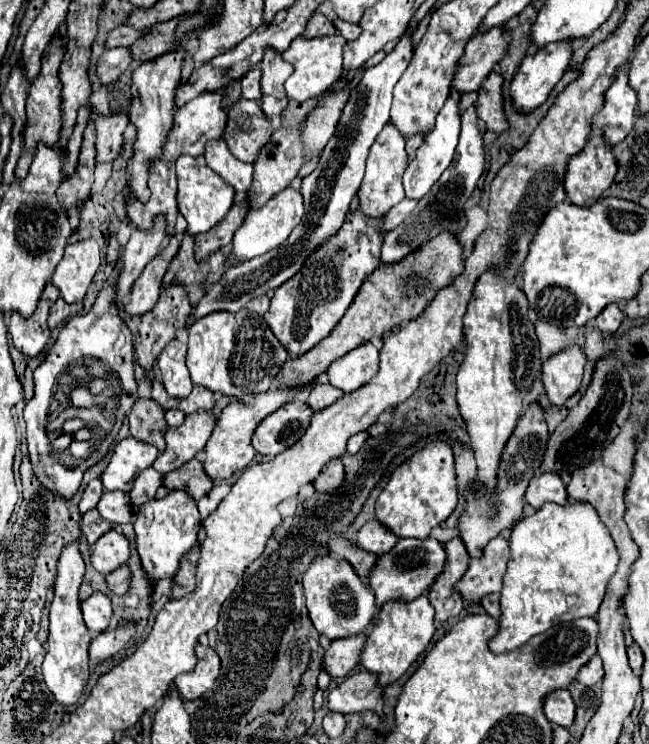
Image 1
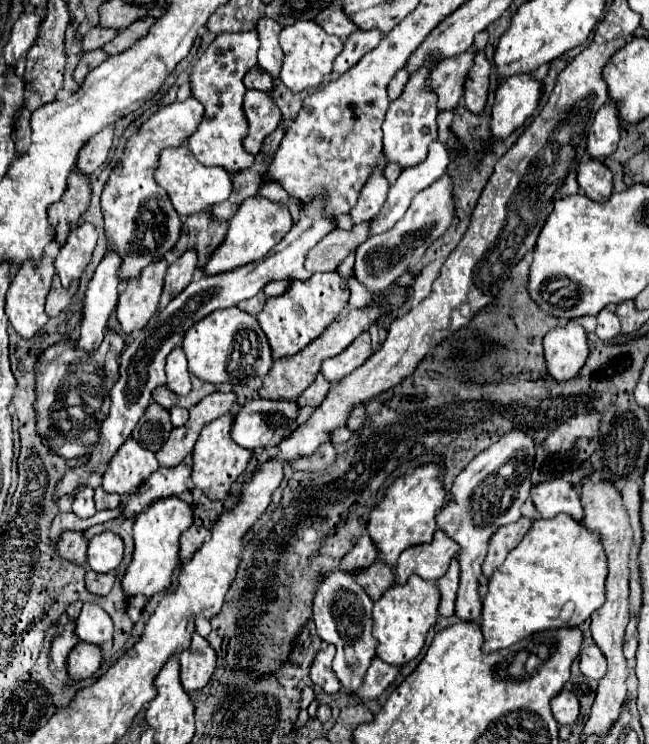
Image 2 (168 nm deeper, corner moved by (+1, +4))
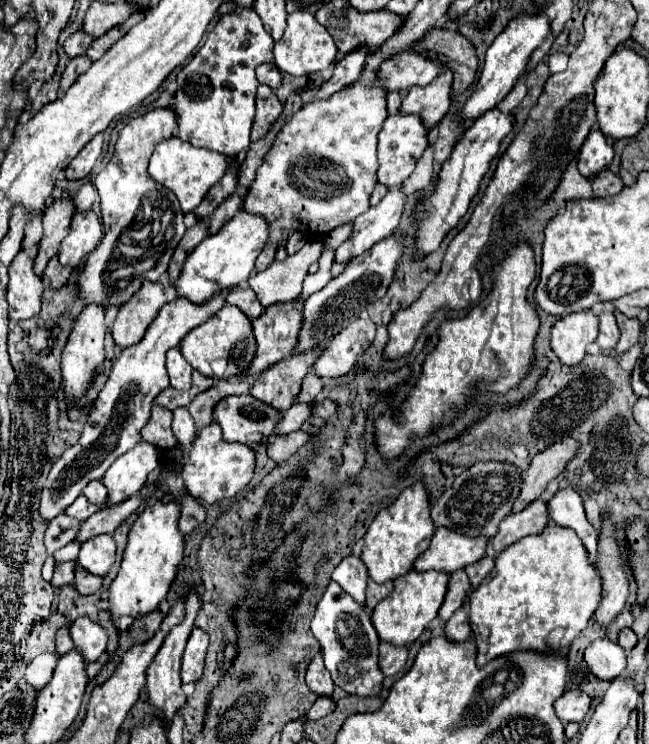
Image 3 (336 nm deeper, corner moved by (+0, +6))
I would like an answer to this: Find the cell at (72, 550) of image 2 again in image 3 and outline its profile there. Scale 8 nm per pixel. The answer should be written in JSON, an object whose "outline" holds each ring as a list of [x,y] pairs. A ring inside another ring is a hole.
{"outline":[[[62,562],[62,564],[56,564],[56,568],[54,568],[54,578],[52,578],[50,582],[52,582],[54,586],[68,586],[68,584],[72,584],[74,566],[76,566],[76,562]]]}

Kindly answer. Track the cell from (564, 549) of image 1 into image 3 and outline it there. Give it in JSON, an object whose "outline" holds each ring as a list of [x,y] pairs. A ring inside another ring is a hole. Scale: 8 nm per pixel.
{"outline":[[[550,522],[540,536],[528,536],[502,550],[492,572],[468,598],[470,628],[478,646],[478,666],[518,650],[562,654],[588,626],[600,606],[602,580],[588,564],[580,538]]]}

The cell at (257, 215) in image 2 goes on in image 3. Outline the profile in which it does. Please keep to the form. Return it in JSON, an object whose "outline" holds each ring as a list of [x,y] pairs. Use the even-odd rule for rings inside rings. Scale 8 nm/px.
{"outline":[[[238,210],[230,222],[226,222],[216,234],[206,236],[190,254],[182,266],[178,280],[172,282],[180,298],[192,304],[206,304],[220,290],[230,290],[248,280],[254,272],[254,260],[268,240],[268,224],[258,216]]]}

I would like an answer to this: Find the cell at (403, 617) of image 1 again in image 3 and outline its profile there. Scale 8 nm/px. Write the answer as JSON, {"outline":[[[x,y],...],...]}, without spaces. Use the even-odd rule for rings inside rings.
{"outline":[[[410,570],[408,574],[396,578],[392,596],[388,596],[388,600],[382,600],[372,612],[372,624],[380,640],[396,646],[410,646],[424,632],[424,628],[438,616],[438,610],[448,590],[448,580],[450,574],[438,570],[428,572]]]}

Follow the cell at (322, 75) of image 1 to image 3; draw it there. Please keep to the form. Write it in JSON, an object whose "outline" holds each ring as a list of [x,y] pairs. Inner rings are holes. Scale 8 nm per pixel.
{"outline":[[[298,10],[298,12],[288,14],[286,30],[284,30],[280,42],[274,44],[272,52],[274,52],[274,62],[282,72],[292,74],[292,76],[306,76],[306,74],[332,66],[334,58],[338,54],[338,48],[336,48],[332,36],[328,34],[328,30],[322,24],[318,24],[314,14]]]}

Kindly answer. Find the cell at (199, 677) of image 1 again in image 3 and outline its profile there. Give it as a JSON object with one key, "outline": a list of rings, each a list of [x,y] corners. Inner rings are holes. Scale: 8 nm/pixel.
{"outline":[[[194,628],[188,638],[184,656],[182,656],[182,682],[200,680],[204,658],[206,658],[206,648],[208,648],[208,634],[200,628]]]}

